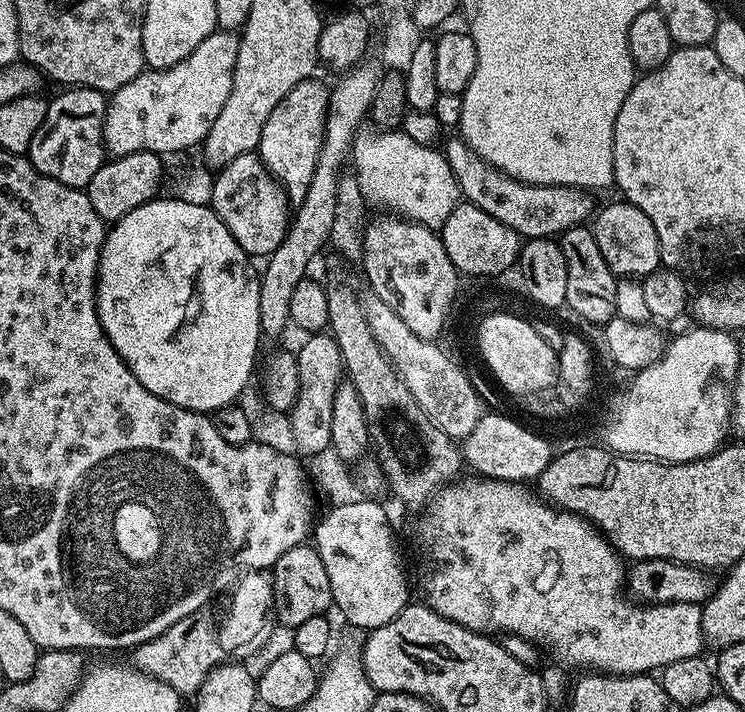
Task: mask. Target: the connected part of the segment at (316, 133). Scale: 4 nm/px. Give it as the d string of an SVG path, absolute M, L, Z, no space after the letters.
M316 78L303 80L270 110L270 118L266 118L266 126L262 126L260 161L283 189L289 205L300 204L302 198L306 198L306 190L310 190L310 178L314 178L314 166L318 166L318 154L324 141L328 93L329 89L323 88Z

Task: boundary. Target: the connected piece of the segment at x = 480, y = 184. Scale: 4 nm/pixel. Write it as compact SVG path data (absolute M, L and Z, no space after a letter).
M454 136L443 146L442 153L457 180L463 199L478 206L492 218L497 218L498 222L519 234L521 239L551 239L567 229L583 225L589 219L587 195L579 189L553 184L522 183L486 162L458 136Z

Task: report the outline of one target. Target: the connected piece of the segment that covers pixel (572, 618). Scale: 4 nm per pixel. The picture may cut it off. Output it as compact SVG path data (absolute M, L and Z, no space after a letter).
M474 478L476 480L466 480L462 484L461 482L446 486L440 490L436 495L431 497L430 503L427 505L424 517L420 520L420 529L416 532L416 556L420 559L420 584L424 587L424 596L423 599L426 601L428 607L432 608L438 614L442 614L444 618L450 622L458 622L464 628L469 628L472 632L482 632L487 633L489 631L488 627L493 624L494 627L500 628L503 633L512 633L514 635L520 635L521 638L530 640L537 645L544 646L544 644L549 644L558 655L561 656L563 663L568 664L589 664L589 669L592 670L601 670L606 674L652 674L657 670L665 668L670 662L678 662L679 660L694 660L701 655L700 652L703 648L706 648L706 641L704 639L704 634L702 632L702 607L699 604L648 604L647 606L637 606L635 603L627 604L624 601L623 596L620 594L620 588L622 592L622 581L626 576L625 565L620 565L622 563L621 557L618 555L615 548L600 535L597 529L593 528L588 521L581 519L580 516L573 515L572 512L563 511L547 502L545 502L535 491L532 492L531 487L525 486L520 482L513 482L511 480L489 480L487 478Z

